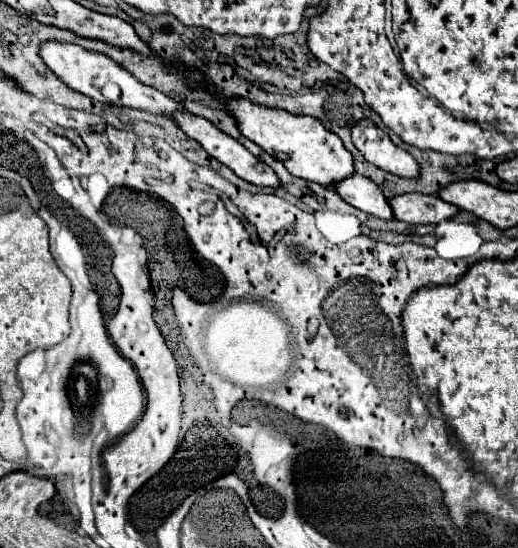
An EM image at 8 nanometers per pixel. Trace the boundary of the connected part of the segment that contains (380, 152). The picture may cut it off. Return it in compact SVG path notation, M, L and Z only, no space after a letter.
M357 121L351 127L351 137L353 145L369 163L397 177L417 177L419 163L405 149L391 143L389 135L383 129L379 129L373 121Z

